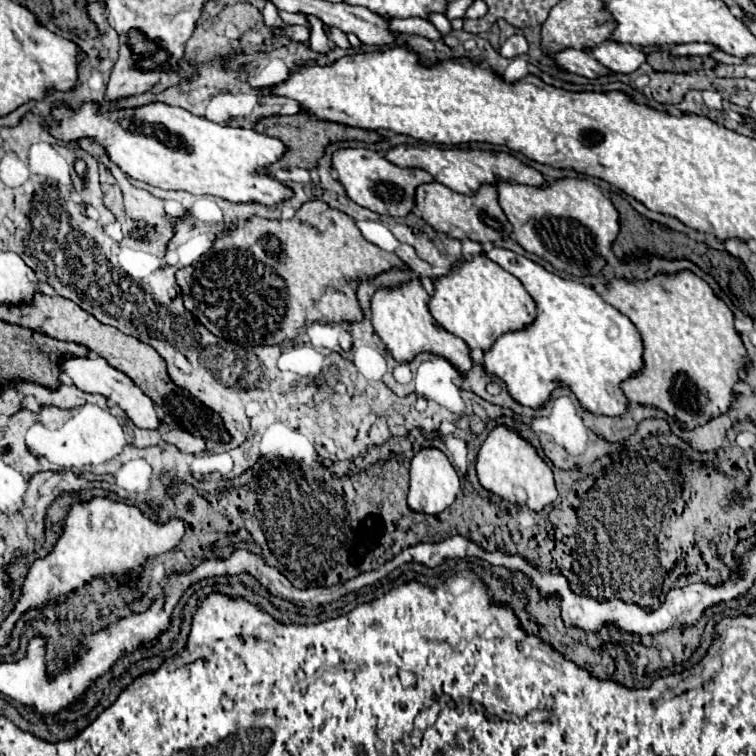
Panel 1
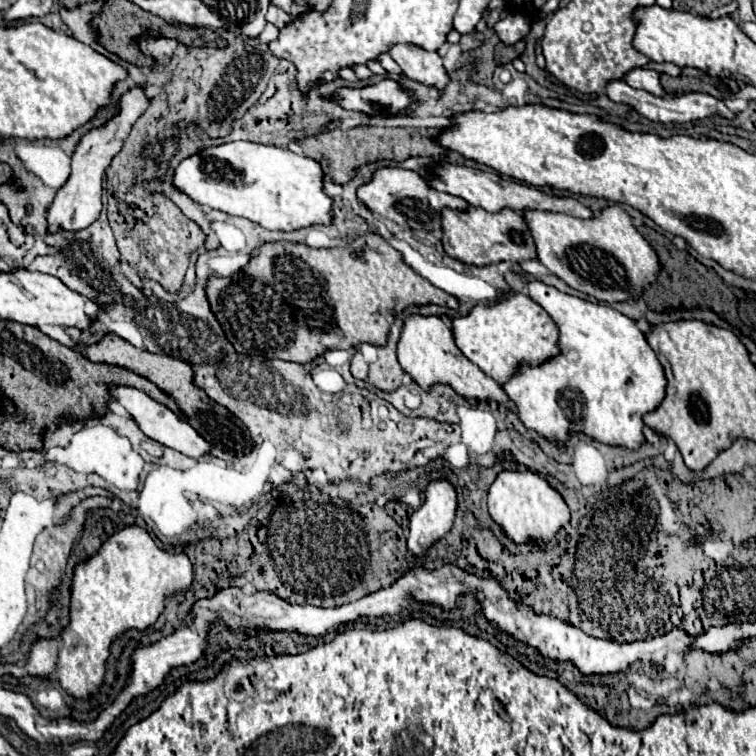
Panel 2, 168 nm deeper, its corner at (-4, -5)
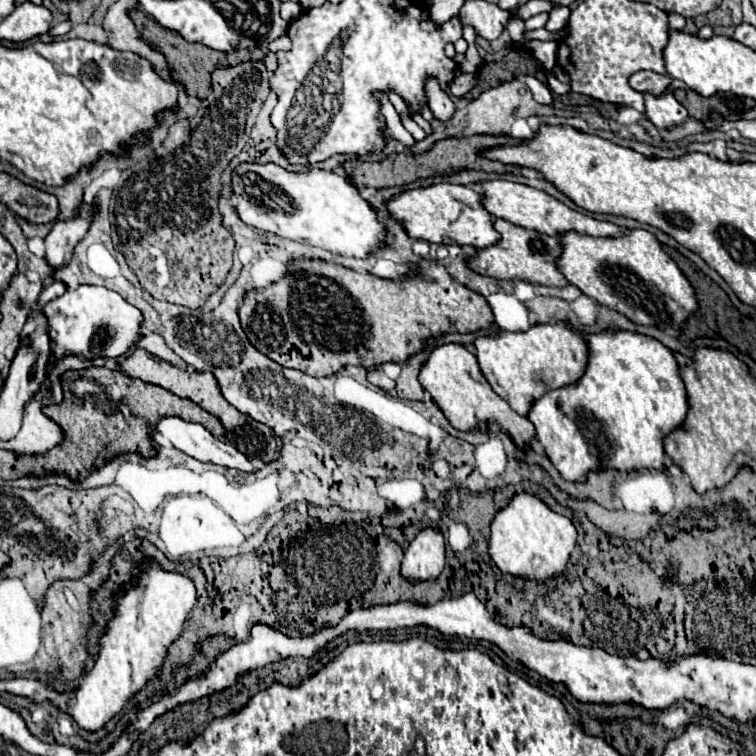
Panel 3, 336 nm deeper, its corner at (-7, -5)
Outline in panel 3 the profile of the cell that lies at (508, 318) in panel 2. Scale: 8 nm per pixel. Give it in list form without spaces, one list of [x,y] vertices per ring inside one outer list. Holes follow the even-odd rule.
[[[534,325],[526,333],[500,331],[498,335],[476,339],[474,349],[492,389],[522,417],[528,417],[534,401],[544,393],[578,383],[588,365],[586,341],[566,325]]]

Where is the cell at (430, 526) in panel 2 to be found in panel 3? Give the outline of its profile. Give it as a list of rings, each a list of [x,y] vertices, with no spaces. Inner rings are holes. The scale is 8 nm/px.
[[[436,529],[422,531],[408,547],[400,573],[408,581],[434,581],[444,569],[444,537]]]

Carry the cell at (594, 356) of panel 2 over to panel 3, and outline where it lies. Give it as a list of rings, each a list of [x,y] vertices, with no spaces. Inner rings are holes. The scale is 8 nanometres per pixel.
[[[608,329],[582,337],[590,345],[584,377],[576,385],[550,391],[540,397],[528,415],[536,427],[538,441],[546,449],[548,459],[558,469],[558,473],[572,483],[586,483],[586,475],[590,471],[664,469],[664,437],[682,427],[688,413],[686,387],[674,353],[660,341],[630,331]]]

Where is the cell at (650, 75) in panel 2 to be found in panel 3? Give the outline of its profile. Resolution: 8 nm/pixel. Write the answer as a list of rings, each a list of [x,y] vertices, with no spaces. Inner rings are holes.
[[[644,93],[646,101],[646,115],[656,125],[656,129],[672,131],[674,127],[684,125],[688,119],[688,111],[674,99],[672,93],[662,97],[650,97],[650,93]]]

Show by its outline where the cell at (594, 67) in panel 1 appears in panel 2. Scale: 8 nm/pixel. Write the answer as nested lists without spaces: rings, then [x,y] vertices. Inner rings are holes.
[[[611,79],[607,81],[607,87],[605,87],[605,95],[617,103],[629,103],[631,107],[635,107],[641,115],[649,117],[651,121],[659,121],[659,123],[687,123],[687,121],[697,121],[697,119],[703,119],[707,115],[713,115],[713,113],[719,113],[723,117],[733,117],[735,113],[729,111],[725,107],[723,101],[707,95],[707,93],[681,93],[681,95],[675,95],[675,93],[665,93],[663,97],[655,97],[651,95],[649,91],[645,89],[633,89],[629,87],[623,79]]]

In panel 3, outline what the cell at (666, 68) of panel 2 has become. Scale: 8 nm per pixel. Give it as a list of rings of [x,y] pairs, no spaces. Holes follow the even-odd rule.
[[[638,71],[634,73],[628,83],[634,91],[638,93],[650,93],[650,95],[660,95],[668,85],[670,85],[670,75],[658,75],[658,73],[650,73],[650,71]]]

